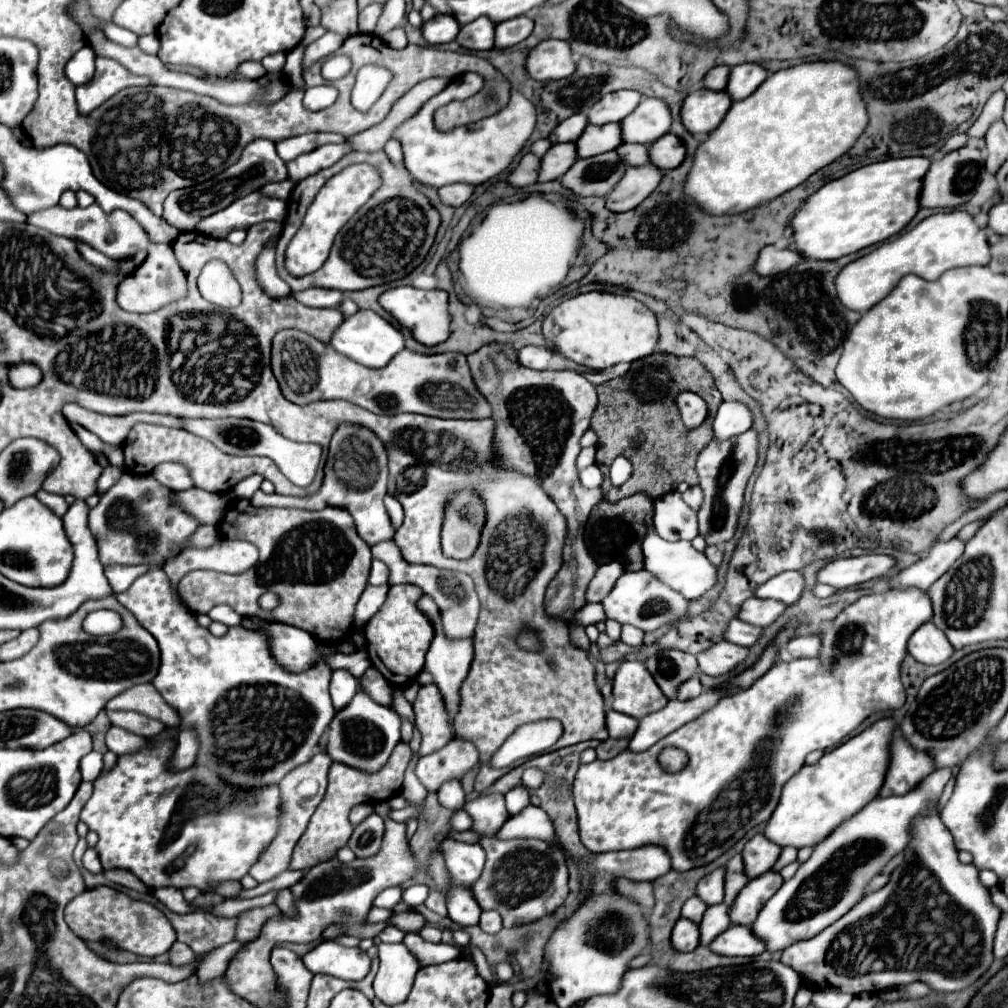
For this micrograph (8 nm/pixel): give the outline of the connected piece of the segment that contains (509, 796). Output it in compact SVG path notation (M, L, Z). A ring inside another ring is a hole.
M518 785L518 787L514 787L514 789L510 789L506 795L506 807L508 807L508 813L510 815L516 815L518 811L522 811L530 801L528 801L528 791L526 791L526 787L522 787L522 785Z

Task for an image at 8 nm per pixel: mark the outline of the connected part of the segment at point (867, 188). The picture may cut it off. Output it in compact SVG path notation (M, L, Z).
M928 157L886 159L828 181L788 221L788 227L794 231L790 249L804 259L828 261L856 253L898 233L918 211L920 183L930 163Z

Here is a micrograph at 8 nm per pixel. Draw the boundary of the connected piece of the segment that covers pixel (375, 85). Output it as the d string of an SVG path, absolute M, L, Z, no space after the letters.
M368 65L358 71L356 91L352 91L352 105L360 111L368 110L384 93L390 81L390 71Z

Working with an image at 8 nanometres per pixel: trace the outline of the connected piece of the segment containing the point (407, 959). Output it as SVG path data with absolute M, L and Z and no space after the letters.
M380 943L378 949L380 949L380 969L374 979L376 997L386 1005L402 1003L408 997L412 981L422 965L414 957L414 953L406 949L404 943L386 945L386 947L382 947Z

